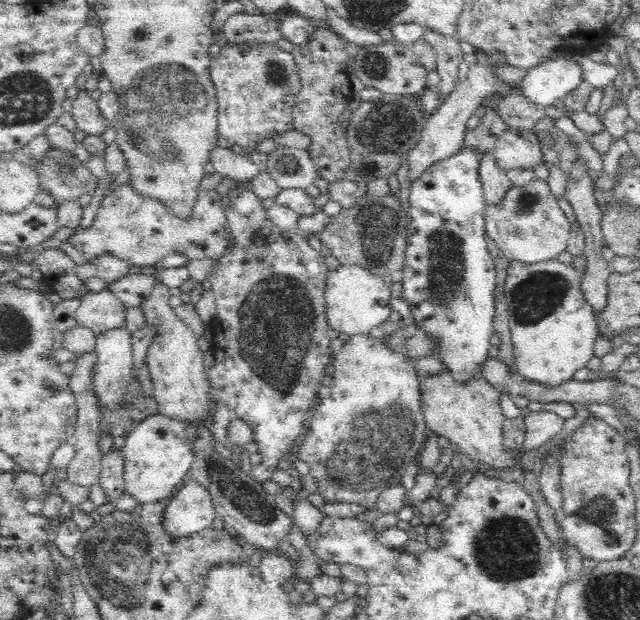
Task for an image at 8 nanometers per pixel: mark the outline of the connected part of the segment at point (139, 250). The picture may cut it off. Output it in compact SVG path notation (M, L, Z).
M122 178L117 186L103 199L93 223L89 227L79 227L60 245L59 249L77 266L101 255L113 255L139 267L160 265L169 255L185 255L188 260L219 261L231 247L227 208L243 191L253 191L253 180L236 183L227 195L219 195L216 189L199 189L189 217L179 217L165 202L139 194L127 178Z

